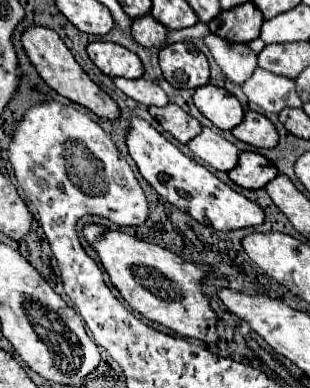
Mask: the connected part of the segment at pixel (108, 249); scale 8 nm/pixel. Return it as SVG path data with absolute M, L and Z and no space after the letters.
M86 223L82 235L98 253L112 285L136 313L172 329L182 337L200 339L204 343L214 343L218 339L214 333L216 313L210 309L208 297L200 291L200 281L208 275L204 267L188 263L164 247L94 223Z

